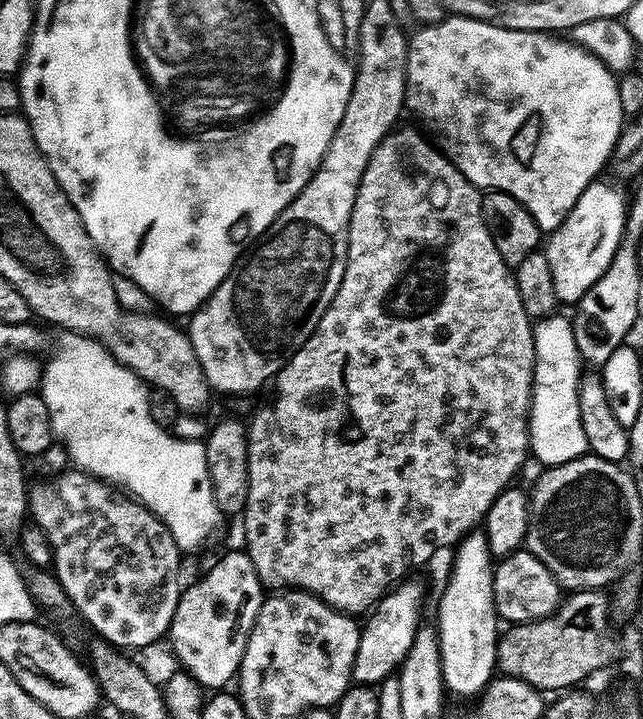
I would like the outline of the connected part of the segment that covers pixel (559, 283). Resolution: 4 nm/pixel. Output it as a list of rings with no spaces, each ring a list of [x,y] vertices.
[[[593,182],[580,195],[580,200],[568,211],[568,216],[547,237],[546,255],[550,262],[550,274],[554,278],[556,299],[561,305],[575,305],[602,278],[610,266],[614,254],[624,239],[626,200],[608,184]]]

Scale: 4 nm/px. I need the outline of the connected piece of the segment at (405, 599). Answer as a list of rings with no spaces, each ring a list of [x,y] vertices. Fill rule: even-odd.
[[[400,582],[384,593],[371,609],[369,618],[360,628],[358,654],[352,667],[352,678],[357,684],[375,685],[385,679],[388,667],[399,669],[411,650],[417,629],[422,624],[420,619],[420,599],[424,592],[416,584]],[[396,588],[396,589],[395,589]],[[372,616],[372,617],[371,617]]]

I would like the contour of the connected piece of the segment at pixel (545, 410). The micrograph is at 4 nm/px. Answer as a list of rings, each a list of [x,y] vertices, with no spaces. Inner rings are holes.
[[[549,314],[539,317],[532,329],[536,364],[532,367],[532,397],[528,405],[528,434],[531,455],[536,455],[541,460],[541,465],[544,466],[570,462],[589,451],[586,430],[582,430],[582,418],[578,410],[582,357],[580,351],[576,349],[576,335],[572,329],[572,320],[569,317],[556,315]]]

